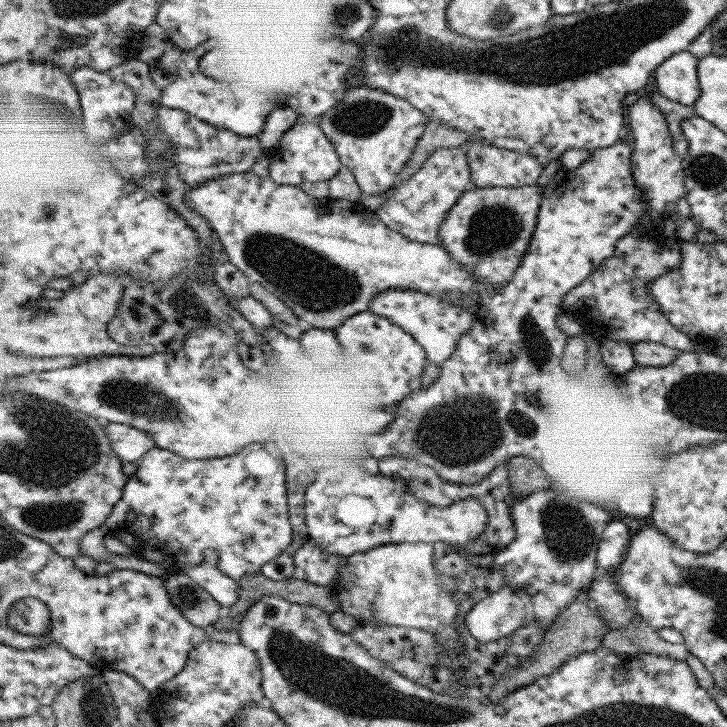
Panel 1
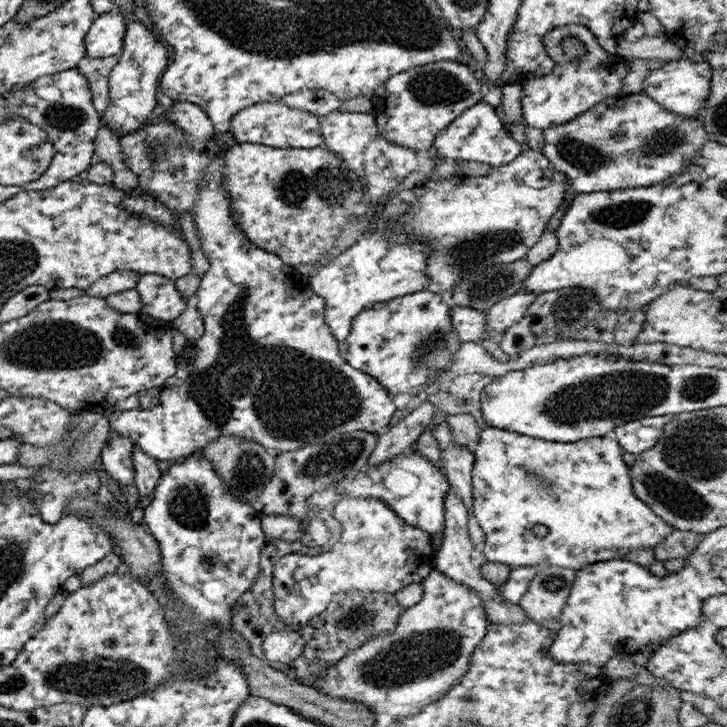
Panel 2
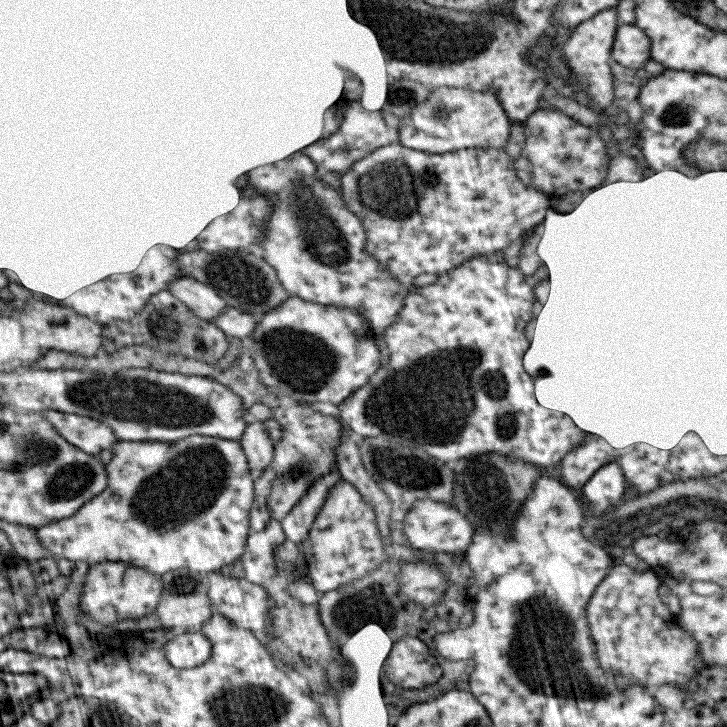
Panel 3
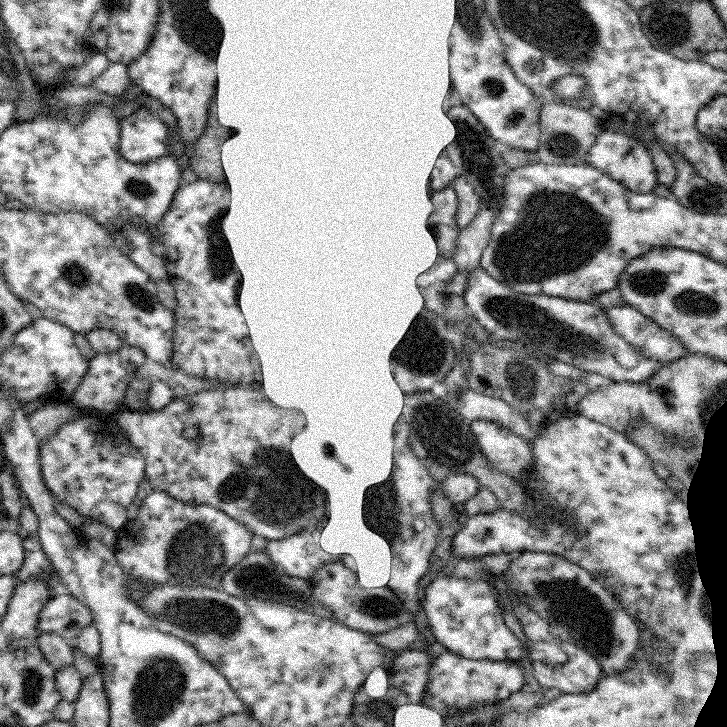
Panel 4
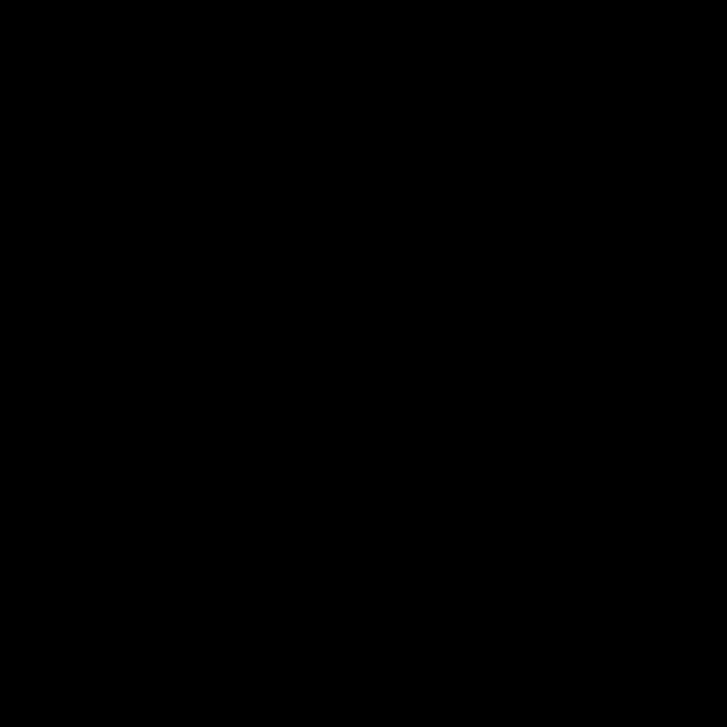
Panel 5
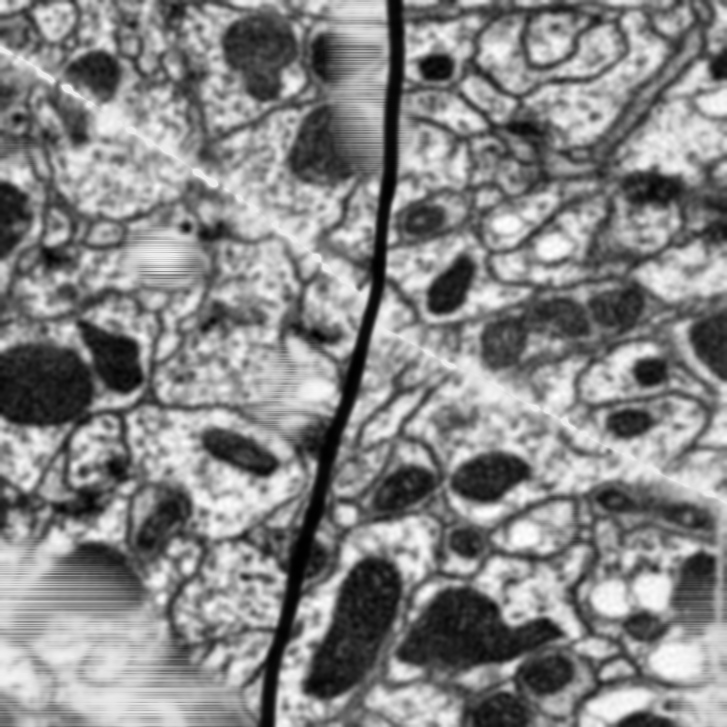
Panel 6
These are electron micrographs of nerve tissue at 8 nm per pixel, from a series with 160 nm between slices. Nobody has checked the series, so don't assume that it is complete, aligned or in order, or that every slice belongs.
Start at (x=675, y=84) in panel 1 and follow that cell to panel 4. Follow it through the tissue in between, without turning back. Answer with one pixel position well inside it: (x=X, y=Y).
(x=2, y=554)

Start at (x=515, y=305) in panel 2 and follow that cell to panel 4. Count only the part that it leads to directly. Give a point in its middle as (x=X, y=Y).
(x=507, y=453)

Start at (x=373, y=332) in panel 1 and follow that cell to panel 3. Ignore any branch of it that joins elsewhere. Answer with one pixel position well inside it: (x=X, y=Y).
(x=315, y=353)

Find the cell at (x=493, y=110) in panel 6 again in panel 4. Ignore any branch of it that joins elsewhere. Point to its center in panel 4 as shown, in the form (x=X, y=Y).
(x=461, y=610)

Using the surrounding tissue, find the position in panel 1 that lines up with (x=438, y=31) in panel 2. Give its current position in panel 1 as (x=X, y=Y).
(x=357, y=58)

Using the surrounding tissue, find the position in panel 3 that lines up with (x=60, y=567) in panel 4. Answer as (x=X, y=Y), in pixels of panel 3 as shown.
(x=581, y=61)

